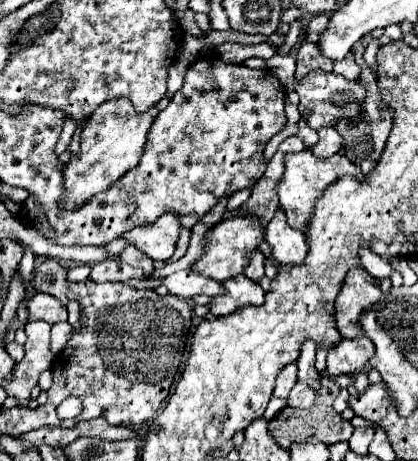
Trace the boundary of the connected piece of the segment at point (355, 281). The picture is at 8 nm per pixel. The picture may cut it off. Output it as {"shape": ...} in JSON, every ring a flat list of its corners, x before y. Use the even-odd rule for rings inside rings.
{"shape":[[362,267,350,269,350,273,346,273,342,289,336,297,336,325,338,325,338,331,340,331,342,337,360,337,360,335,364,335,362,327,358,325,358,317,360,317,362,311,370,309,370,305,374,305,380,299,380,295,382,295,382,291,376,285,376,279,370,277]]}

